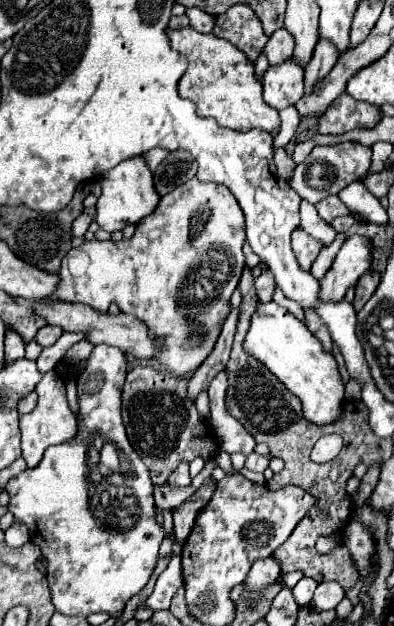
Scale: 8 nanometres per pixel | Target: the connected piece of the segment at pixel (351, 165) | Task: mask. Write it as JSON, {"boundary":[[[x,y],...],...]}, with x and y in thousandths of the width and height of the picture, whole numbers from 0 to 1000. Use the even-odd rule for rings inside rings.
{"boundary":[[[855,230],[855,233],[799,233],[789,246],[774,252],[774,259],[754,262],[734,297],[779,323],[799,326],[820,319],[825,313],[860,310],[881,294],[891,294],[901,284],[921,281],[942,262],[942,236],[921,230]]]}

